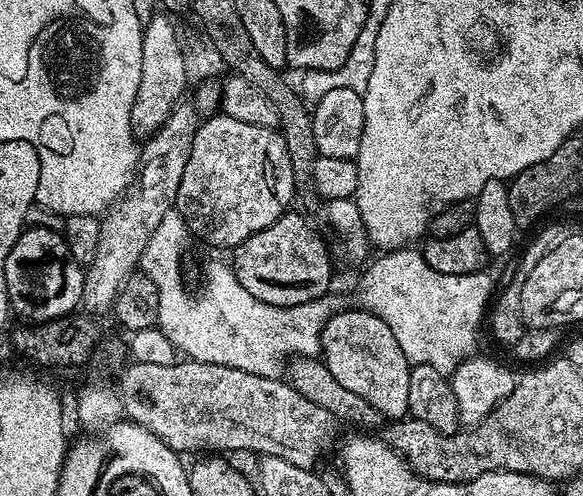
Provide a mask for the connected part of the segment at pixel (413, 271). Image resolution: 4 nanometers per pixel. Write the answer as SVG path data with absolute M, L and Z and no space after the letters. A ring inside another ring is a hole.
M416 248L389 250L377 262L367 263L368 271L360 278L360 302L363 309L381 317L401 345L402 352L410 363L417 366L429 366L445 376L457 370L461 362L473 353L476 346L476 333L480 330L480 321L485 321L486 311L493 297L492 282L487 273L443 274L434 272L426 264L423 253Z

